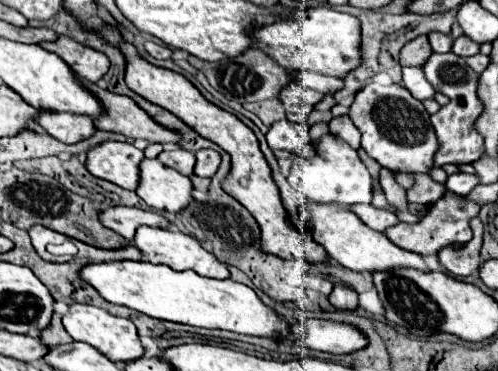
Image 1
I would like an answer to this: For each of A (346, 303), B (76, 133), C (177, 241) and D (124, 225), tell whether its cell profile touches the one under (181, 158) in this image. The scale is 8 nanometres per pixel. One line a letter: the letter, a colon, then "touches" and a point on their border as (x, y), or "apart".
A: apart
B: apart
C: apart
D: apart

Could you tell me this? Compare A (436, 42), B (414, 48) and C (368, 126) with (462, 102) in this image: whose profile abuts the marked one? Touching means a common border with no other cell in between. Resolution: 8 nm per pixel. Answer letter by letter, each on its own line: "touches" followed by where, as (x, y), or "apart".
A: touches (442, 53)
B: touches (427, 59)
C: touches (437, 139)

